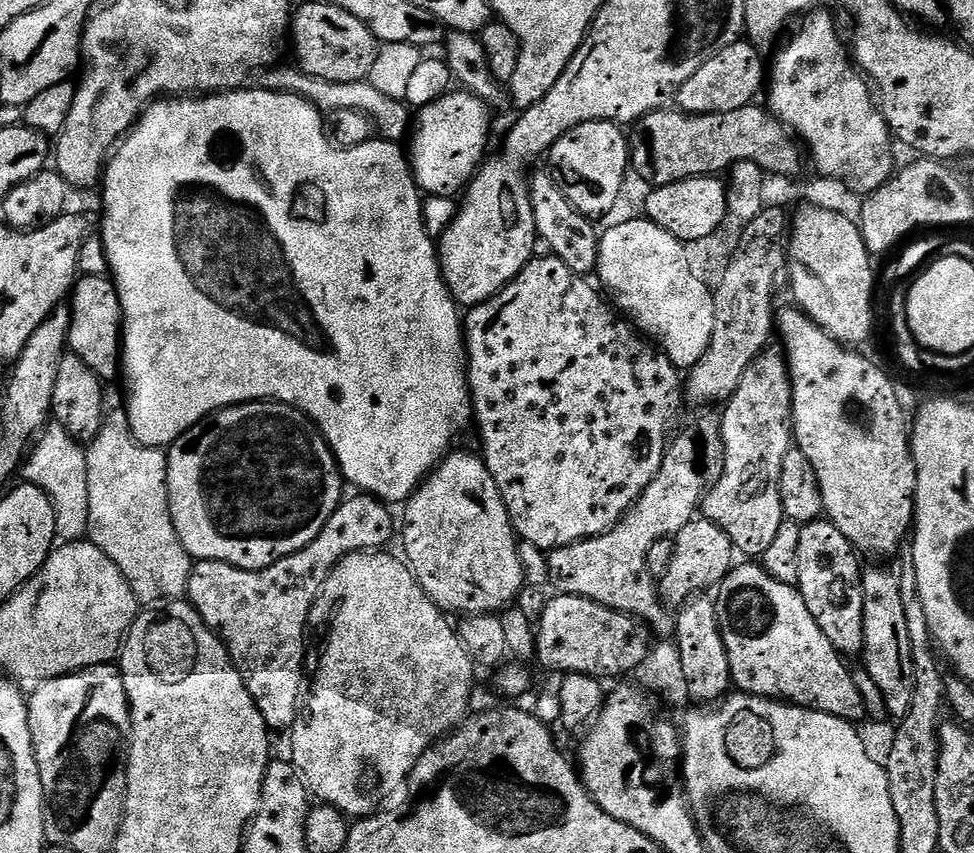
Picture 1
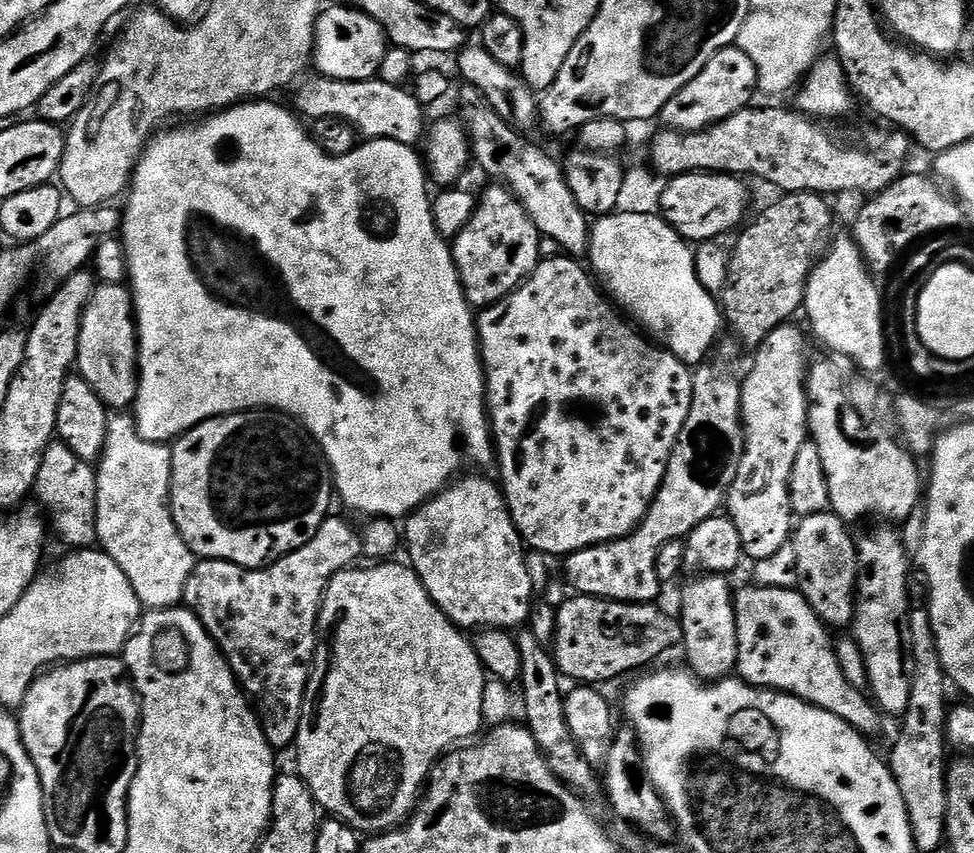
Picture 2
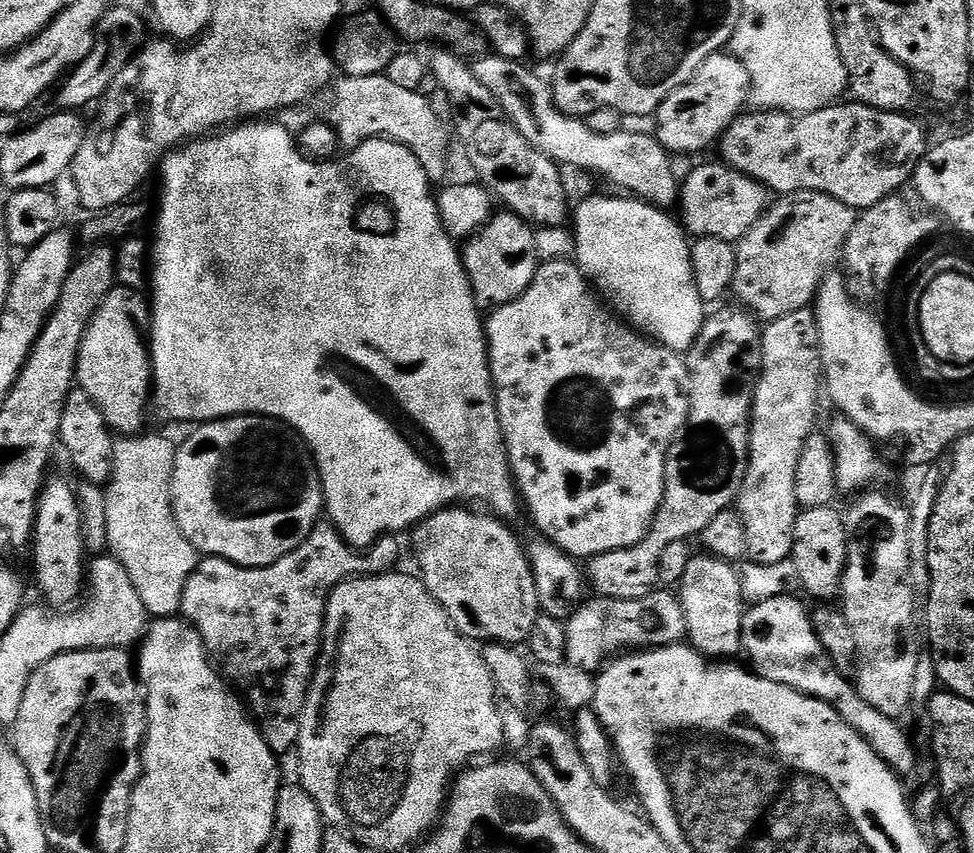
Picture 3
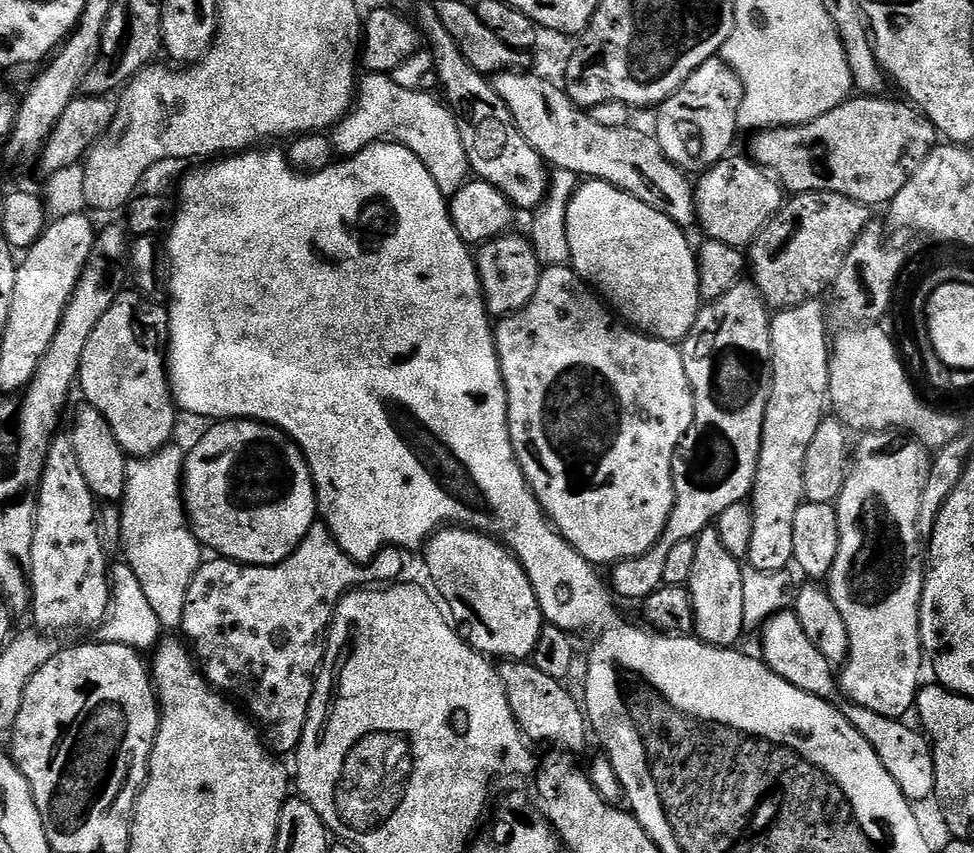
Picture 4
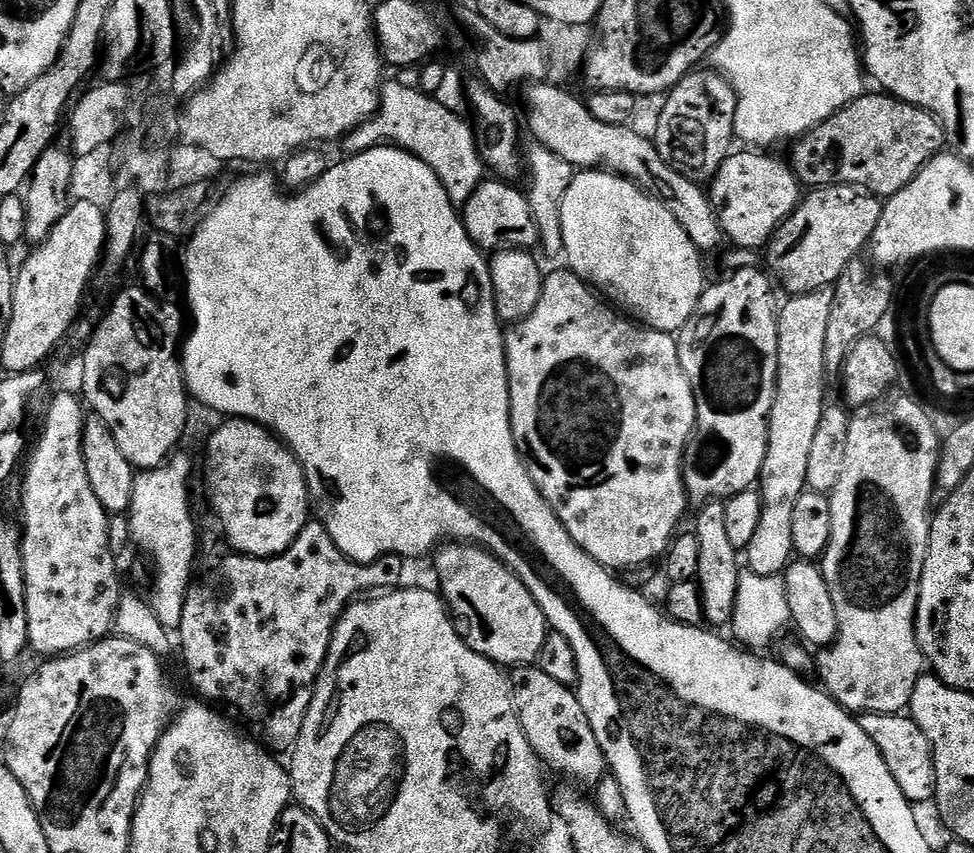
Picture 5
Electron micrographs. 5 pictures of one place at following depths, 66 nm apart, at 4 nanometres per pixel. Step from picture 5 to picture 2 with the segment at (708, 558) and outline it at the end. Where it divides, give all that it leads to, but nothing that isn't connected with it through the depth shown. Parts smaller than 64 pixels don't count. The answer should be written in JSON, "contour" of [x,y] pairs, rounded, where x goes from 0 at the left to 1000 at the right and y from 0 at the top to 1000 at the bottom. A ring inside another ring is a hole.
{"contour":[[[719,673],[702,689],[702,695],[698,699],[698,717],[696,726],[701,746],[700,761],[705,782],[709,788],[719,794],[724,800],[734,800],[746,797],[756,788],[758,771],[757,739],[756,739],[756,716],[752,710],[754,702],[754,689],[747,686],[748,676],[743,673]]]}

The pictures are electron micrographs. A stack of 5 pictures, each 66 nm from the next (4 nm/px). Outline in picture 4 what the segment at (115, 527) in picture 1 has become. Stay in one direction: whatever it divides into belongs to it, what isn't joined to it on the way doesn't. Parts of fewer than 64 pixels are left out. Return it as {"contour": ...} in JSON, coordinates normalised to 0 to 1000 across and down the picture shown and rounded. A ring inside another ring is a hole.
{"contour":[[[174,518],[157,535],[130,540],[127,583],[122,587],[124,610],[123,641],[129,660],[142,673],[165,737],[185,736],[187,715],[191,710],[191,692],[207,660],[207,639],[197,624],[189,599],[187,562],[191,530],[181,518]]]}

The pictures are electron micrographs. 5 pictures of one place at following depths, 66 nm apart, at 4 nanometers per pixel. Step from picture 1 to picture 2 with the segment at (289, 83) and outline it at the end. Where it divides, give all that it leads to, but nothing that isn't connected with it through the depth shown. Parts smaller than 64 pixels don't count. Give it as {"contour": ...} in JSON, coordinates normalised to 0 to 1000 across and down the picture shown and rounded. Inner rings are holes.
{"contour":[[[326,87],[314,89],[309,93],[308,108],[304,117],[305,128],[311,137],[325,141],[331,137],[347,137],[356,142],[369,158],[379,163],[400,164],[414,169],[428,170],[429,164],[434,163],[437,145],[435,148],[434,123],[426,116],[422,107],[412,100],[396,97],[395,94],[373,94],[372,96],[351,96],[345,93],[335,93]]]}

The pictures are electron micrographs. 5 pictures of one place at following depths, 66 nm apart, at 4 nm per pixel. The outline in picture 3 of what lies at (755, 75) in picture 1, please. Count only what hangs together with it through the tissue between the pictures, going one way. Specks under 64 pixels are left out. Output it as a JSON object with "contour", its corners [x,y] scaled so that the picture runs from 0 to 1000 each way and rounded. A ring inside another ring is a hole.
{"contour":[[[751,60],[734,61],[696,106],[692,106],[671,132],[672,161],[687,179],[719,178],[736,168],[756,137],[765,130],[772,97],[766,77]]]}

